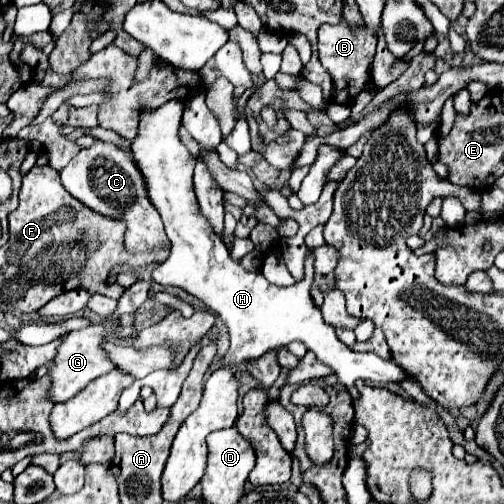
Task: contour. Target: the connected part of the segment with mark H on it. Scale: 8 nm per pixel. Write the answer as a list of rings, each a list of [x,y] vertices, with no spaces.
[[[169,100],[167,104],[153,110],[143,108],[139,112],[137,136],[131,140],[131,156],[139,172],[143,172],[147,196],[159,212],[165,234],[171,242],[169,258],[151,270],[153,282],[161,286],[177,286],[215,310],[215,314],[229,328],[231,336],[231,348],[223,358],[225,364],[243,364],[251,358],[263,356],[269,350],[285,348],[289,342],[299,340],[323,364],[335,370],[337,378],[347,386],[353,400],[359,397],[354,386],[357,378],[373,384],[399,384],[407,380],[407,372],[397,366],[395,360],[383,360],[377,354],[353,352],[335,336],[335,328],[323,322],[319,308],[309,296],[309,286],[313,282],[311,250],[305,256],[305,280],[297,282],[295,286],[275,286],[267,282],[261,272],[245,272],[239,262],[231,260],[221,236],[213,232],[211,224],[207,224],[205,216],[199,212],[199,202],[195,200],[193,192],[193,168],[197,160],[179,138],[181,116],[183,104],[179,100]]]

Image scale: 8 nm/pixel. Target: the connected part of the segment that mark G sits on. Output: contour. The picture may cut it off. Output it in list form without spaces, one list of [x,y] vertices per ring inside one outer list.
[[[87,326],[83,330],[67,334],[61,344],[57,346],[57,354],[53,358],[53,368],[49,370],[51,380],[51,394],[49,400],[53,404],[61,404],[65,400],[71,400],[75,394],[79,394],[91,380],[107,374],[113,370],[113,364],[107,360],[105,352],[101,350],[101,344],[109,338],[109,328],[105,326]]]

